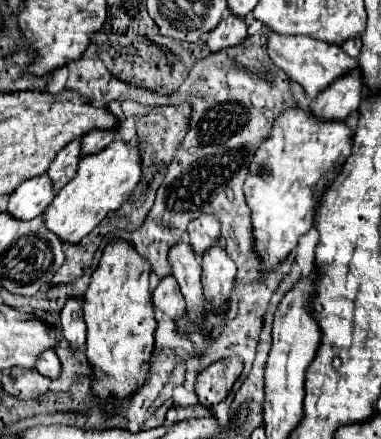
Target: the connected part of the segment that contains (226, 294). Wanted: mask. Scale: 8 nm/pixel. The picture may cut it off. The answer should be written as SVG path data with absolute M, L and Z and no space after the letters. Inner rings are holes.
M222 240L214 242L202 256L202 284L204 296L210 300L216 310L224 300L230 298L230 290L236 276L236 264L228 256Z

